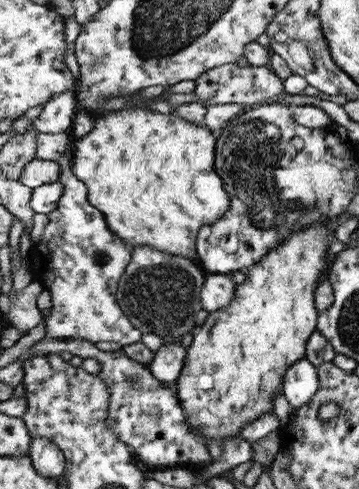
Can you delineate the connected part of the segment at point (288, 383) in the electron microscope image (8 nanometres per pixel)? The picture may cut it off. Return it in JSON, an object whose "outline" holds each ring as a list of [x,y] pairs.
{"outline":[[[298,360],[285,373],[283,395],[294,409],[309,403],[319,390],[319,374],[317,368],[308,360]]]}

